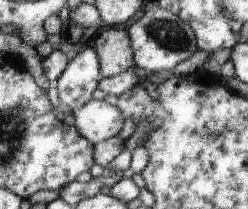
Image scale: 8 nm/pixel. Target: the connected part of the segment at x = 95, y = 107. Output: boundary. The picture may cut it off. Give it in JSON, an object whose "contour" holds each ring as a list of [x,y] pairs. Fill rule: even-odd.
{"contour":[[[88,100],[75,115],[75,126],[79,134],[93,144],[105,142],[117,136],[124,127],[124,114],[118,106],[112,107],[105,100]]]}

